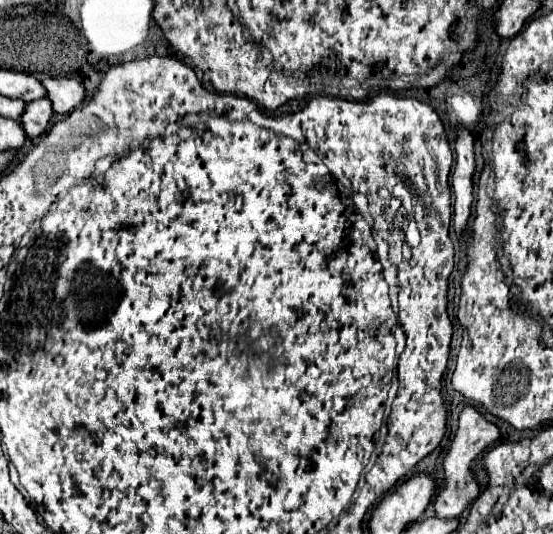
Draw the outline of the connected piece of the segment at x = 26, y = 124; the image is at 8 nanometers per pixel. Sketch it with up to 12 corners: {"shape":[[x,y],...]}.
{"shape":[[47,99],[27,103],[21,127],[29,139],[47,129],[53,109]]}

